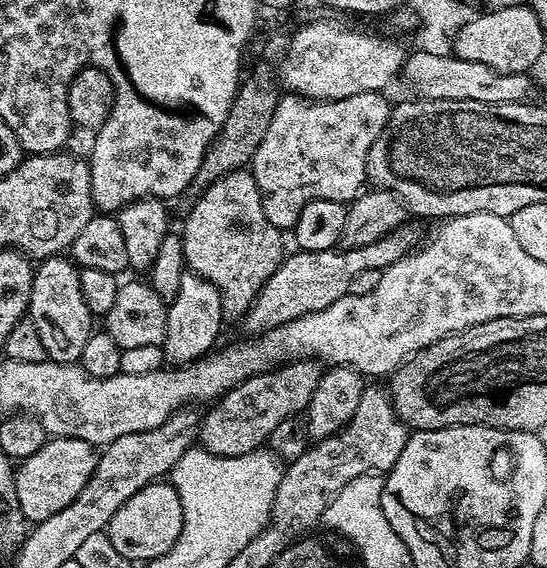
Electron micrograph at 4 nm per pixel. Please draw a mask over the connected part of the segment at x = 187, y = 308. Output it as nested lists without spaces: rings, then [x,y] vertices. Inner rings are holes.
[[[184,272],[181,287],[177,290],[177,299],[170,301],[167,306],[167,330],[162,343],[164,358],[172,366],[178,367],[206,357],[216,348],[215,340],[218,339],[223,324],[225,318],[217,287],[193,272]]]

